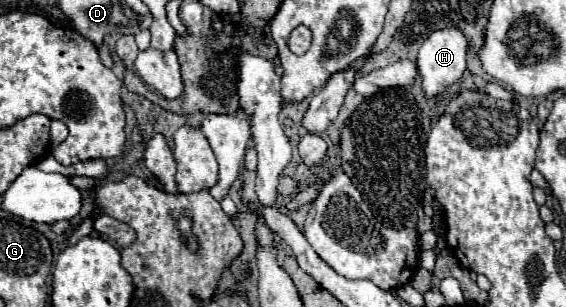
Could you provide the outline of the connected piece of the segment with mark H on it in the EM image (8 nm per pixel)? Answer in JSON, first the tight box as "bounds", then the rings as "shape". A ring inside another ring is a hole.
{"bounds":[418,28,468,98],"shape":[[[458,28],[436,30],[420,46],[418,72],[428,98],[458,82],[466,70],[468,40]]]}

